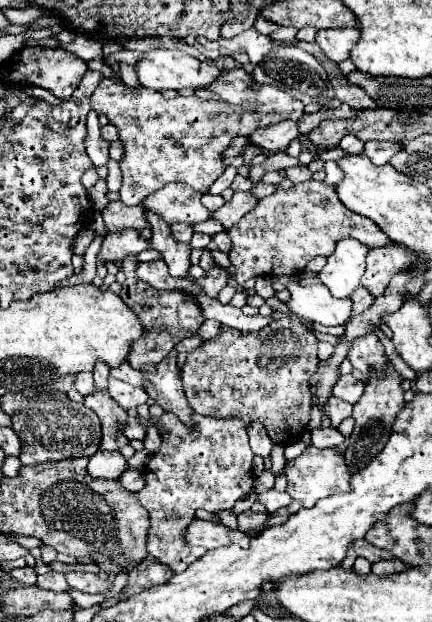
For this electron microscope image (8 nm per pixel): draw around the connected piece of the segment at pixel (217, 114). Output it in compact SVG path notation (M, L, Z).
M116 72L110 78L102 78L98 84L98 90L92 94L90 102L92 108L98 114L106 114L110 124L114 124L118 128L120 140L124 144L124 158L120 162L120 170L122 170L122 186L120 188L120 200L128 206L136 206L142 204L142 200L160 190L162 186L170 184L170 182L184 182L188 186L192 186L196 192L206 194L208 188L216 182L216 178L226 170L224 162L222 162L222 152L228 150L232 138L236 136L250 136L254 130L270 126L270 124L278 124L282 120L294 120L298 122L304 114L304 104L292 96L288 96L284 90L274 88L274 86L260 86L256 84L256 106L258 112L256 114L248 114L246 110L240 110L240 106L232 106L228 102L204 102L196 96L192 98L184 98L184 96L176 96L174 100L166 100L160 92L156 90L148 90L148 88L130 88L122 82L120 72Z

